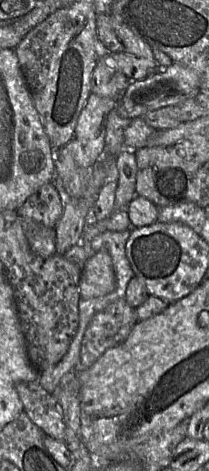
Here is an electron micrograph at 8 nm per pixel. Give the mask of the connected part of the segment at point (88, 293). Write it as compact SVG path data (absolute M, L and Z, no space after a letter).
M106 249L89 257L82 266L79 281L80 296L84 299L102 297L116 287L112 258Z

